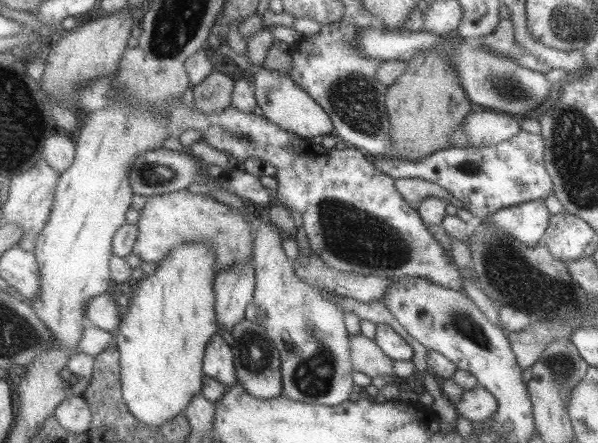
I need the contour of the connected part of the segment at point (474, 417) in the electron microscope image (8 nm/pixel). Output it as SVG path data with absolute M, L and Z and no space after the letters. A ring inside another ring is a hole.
M477 385L472 389L463 390L455 408L458 416L467 419L476 426L493 416L497 408L497 401L489 391Z

